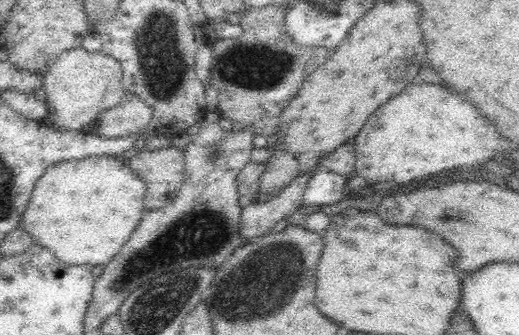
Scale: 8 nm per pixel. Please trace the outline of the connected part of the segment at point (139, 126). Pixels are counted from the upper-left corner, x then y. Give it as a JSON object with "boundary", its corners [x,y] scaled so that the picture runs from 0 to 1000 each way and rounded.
{"boundary":[[[243,275],[225,319],[195,334],[175,391],[202,415],[249,409],[277,391],[289,352],[289,319],[262,284]]]}

